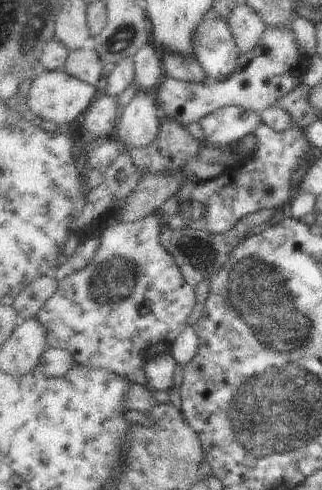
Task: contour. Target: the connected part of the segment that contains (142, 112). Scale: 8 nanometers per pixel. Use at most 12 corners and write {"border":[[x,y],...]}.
{"border":[[156,91],[137,92],[115,137],[148,148],[160,136]]}

